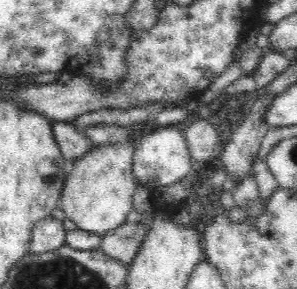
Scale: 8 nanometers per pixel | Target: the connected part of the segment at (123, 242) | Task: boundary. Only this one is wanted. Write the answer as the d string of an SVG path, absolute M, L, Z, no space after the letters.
M124 222L120 227L113 229L102 236L100 249L114 261L129 265L138 253L149 225Z

